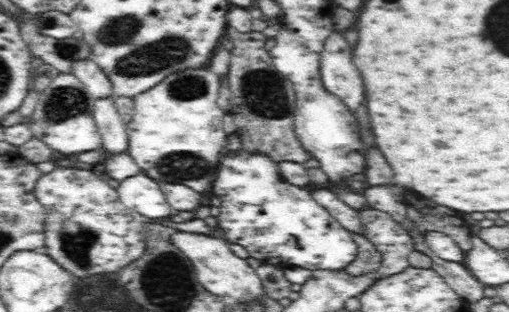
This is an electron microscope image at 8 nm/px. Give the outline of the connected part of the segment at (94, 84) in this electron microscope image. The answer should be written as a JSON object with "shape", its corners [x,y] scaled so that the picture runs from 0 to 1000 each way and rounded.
{"shape":[[[175,186],[147,192],[139,205],[139,237],[165,272],[167,288],[183,317],[210,314],[222,304],[214,247]]]}

